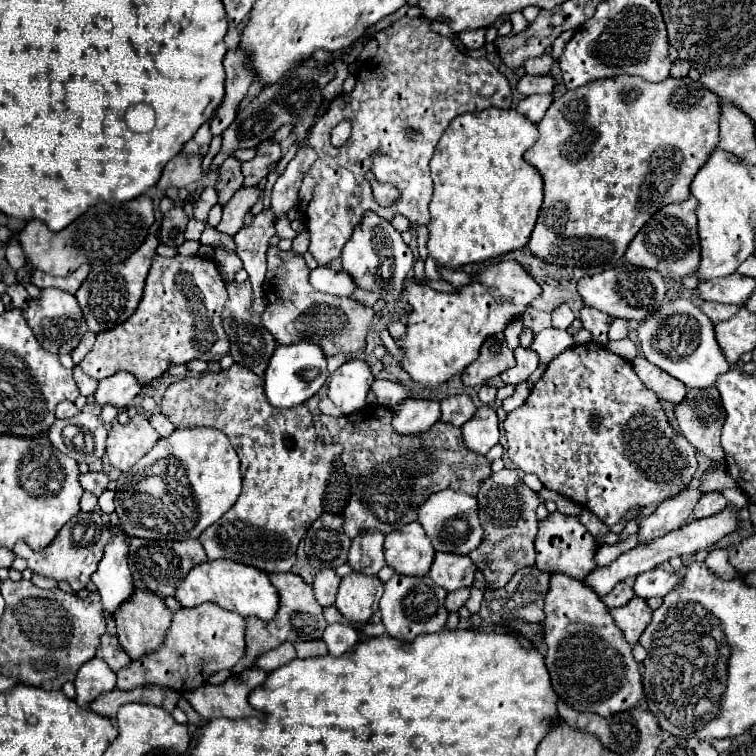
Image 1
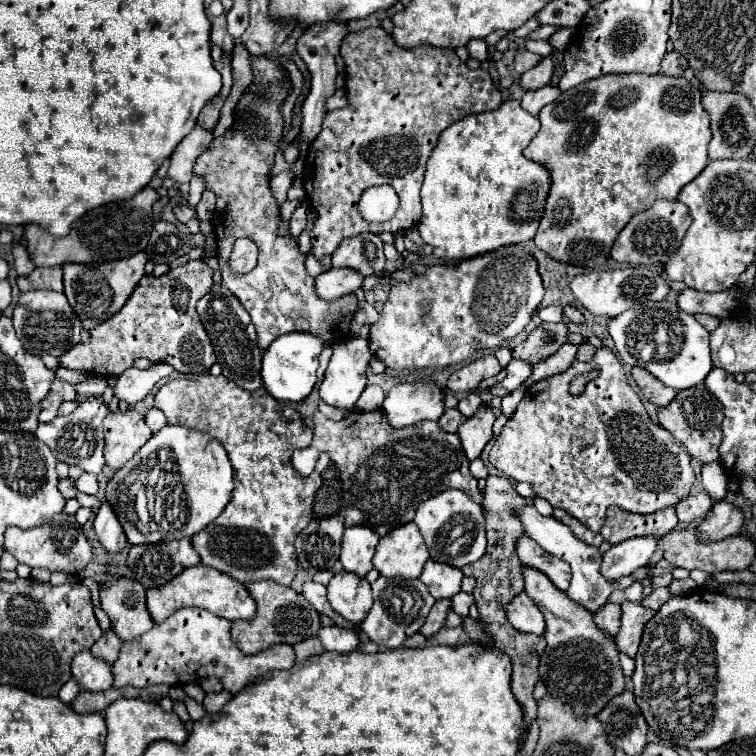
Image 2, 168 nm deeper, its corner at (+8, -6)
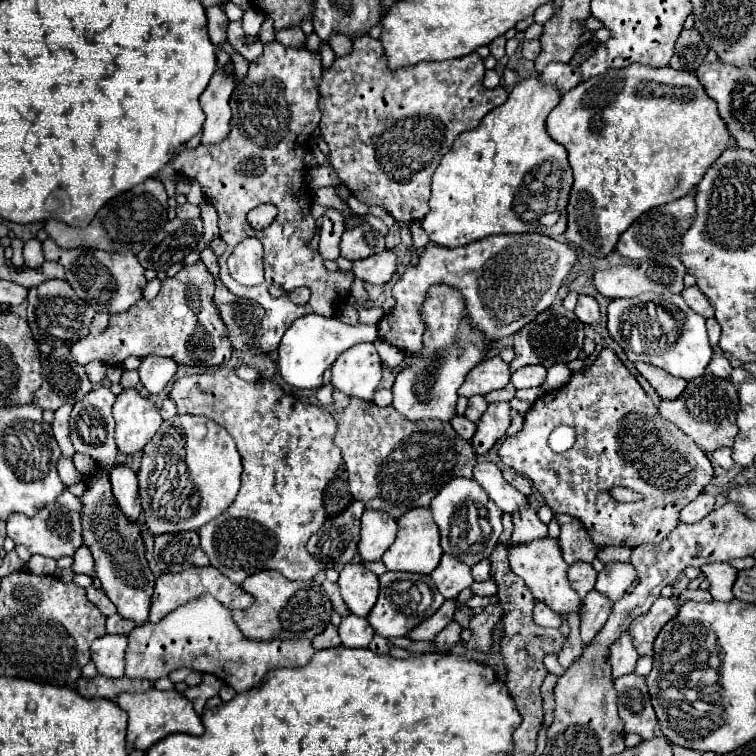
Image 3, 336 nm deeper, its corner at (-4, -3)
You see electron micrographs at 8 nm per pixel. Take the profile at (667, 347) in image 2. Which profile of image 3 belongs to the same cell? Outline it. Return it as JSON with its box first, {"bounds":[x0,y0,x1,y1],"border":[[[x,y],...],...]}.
{"bounds":[608,294,714,380],"border":[[[642,294],[636,298],[618,298],[608,304],[608,332],[624,348],[630,362],[648,362],[668,374],[684,380],[704,376],[714,350],[708,342],[706,318],[692,312],[682,296]]]}

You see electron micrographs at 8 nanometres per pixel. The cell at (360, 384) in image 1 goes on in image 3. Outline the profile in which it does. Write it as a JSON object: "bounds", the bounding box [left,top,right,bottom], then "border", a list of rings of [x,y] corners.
{"bounds":[332,342,382,400],"border":[[[374,342],[348,348],[332,364],[332,386],[350,398],[372,400],[380,378],[382,362]]]}

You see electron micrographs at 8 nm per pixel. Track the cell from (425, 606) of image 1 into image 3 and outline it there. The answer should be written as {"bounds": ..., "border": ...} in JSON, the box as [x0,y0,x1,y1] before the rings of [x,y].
{"bounds":[368,572,444,638],"border":[[[386,572],[384,576],[380,576],[380,596],[376,606],[368,614],[368,622],[372,624],[376,634],[384,638],[408,636],[408,632],[428,620],[442,604],[444,596],[436,590],[430,576],[412,572]]]}

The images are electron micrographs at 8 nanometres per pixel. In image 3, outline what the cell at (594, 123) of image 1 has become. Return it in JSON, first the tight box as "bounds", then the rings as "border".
{"bounds":[546,64,730,258],"border":[[[630,64],[630,66],[620,68],[620,70],[608,70],[600,76],[596,76],[596,78],[580,82],[576,88],[572,88],[572,92],[566,92],[562,96],[560,104],[548,114],[546,132],[552,140],[556,140],[558,144],[562,144],[568,150],[568,162],[570,162],[570,168],[572,168],[572,174],[574,174],[574,184],[572,184],[570,200],[568,200],[568,228],[564,232],[564,238],[570,244],[574,244],[576,248],[580,248],[584,254],[590,254],[590,256],[596,256],[596,258],[608,256],[616,248],[620,234],[624,230],[628,230],[630,224],[638,216],[642,216],[646,210],[668,204],[668,202],[674,202],[674,200],[686,196],[702,180],[704,172],[714,164],[714,160],[728,148],[728,140],[730,140],[726,124],[718,116],[716,102],[706,94],[704,86],[698,82],[698,78],[692,72],[680,72],[680,70],[674,70],[670,66],[650,68],[650,66],[644,66],[644,64]]]}

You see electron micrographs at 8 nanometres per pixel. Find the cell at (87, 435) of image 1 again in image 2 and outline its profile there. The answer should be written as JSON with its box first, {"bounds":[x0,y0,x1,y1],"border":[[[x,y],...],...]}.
{"bounds":[36,397,108,475],"border":[[[88,397],[78,403],[74,413],[66,417],[58,417],[50,423],[40,423],[36,429],[36,437],[50,447],[50,451],[58,461],[64,461],[66,465],[78,465],[84,471],[98,475],[106,465],[104,453],[102,453],[102,447],[104,447],[102,419],[106,415],[108,415],[108,405],[100,397]]]}

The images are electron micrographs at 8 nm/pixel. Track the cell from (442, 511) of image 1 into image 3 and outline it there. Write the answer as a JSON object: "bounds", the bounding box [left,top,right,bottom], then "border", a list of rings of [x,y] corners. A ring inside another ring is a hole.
{"bounds":[430,478,502,566],"border":[[[456,478],[450,484],[446,484],[436,498],[430,504],[432,516],[436,526],[440,528],[442,538],[442,550],[446,554],[452,554],[454,558],[462,560],[468,566],[478,564],[480,560],[488,558],[492,554],[492,548],[496,546],[500,534],[502,534],[502,522],[500,522],[500,508],[492,504],[492,498],[476,484],[476,480],[470,478]],[[462,512],[462,520],[456,518],[456,514]]]}

